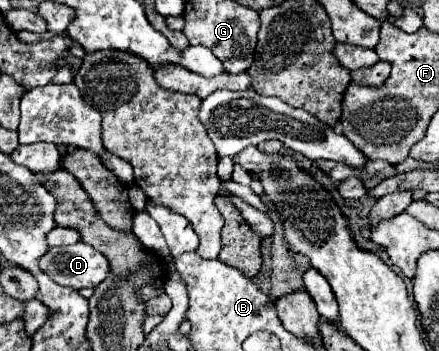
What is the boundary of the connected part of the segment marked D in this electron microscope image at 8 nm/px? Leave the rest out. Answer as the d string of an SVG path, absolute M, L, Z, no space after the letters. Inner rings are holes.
M86 243L52 247L40 257L38 265L56 283L72 289L96 287L110 273L108 259Z

